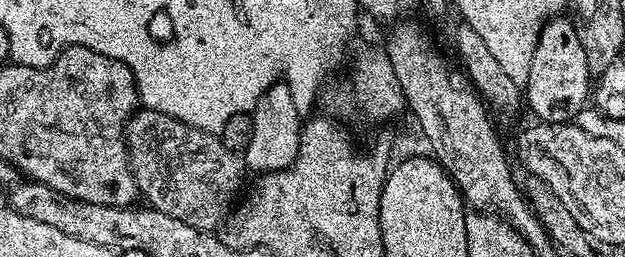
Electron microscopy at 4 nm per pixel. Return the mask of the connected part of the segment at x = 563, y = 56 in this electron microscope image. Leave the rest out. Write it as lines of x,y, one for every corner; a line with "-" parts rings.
557,16
552,21
546,23
538,40
538,48
534,48
534,60
530,60
530,76
526,83
526,106
529,106
537,114
538,117
536,118
541,123
571,123
573,120
578,119
576,117
583,112
584,105
587,104
588,106
590,102
590,75
588,73
588,65
586,64
586,52
582,52
582,40
578,40
575,21
569,20
567,17
565,18
564,16

